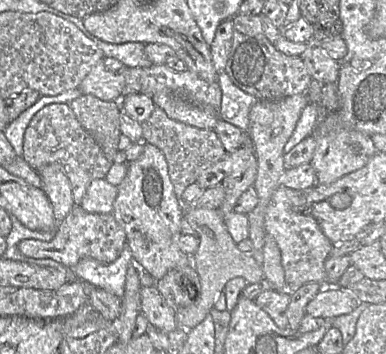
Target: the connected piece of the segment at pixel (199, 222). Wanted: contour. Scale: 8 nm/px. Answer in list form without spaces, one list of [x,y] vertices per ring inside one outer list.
[[[189,206],[185,211],[185,222],[196,232],[199,240],[199,246],[191,256],[191,264],[200,279],[201,296],[195,304],[174,311],[178,328],[190,330],[201,323],[214,309],[215,300],[223,292],[227,282],[240,277],[245,279],[248,284],[257,283],[263,279],[263,271],[253,256],[247,255],[238,249],[238,244],[234,242],[229,234],[224,215],[219,209]]]

